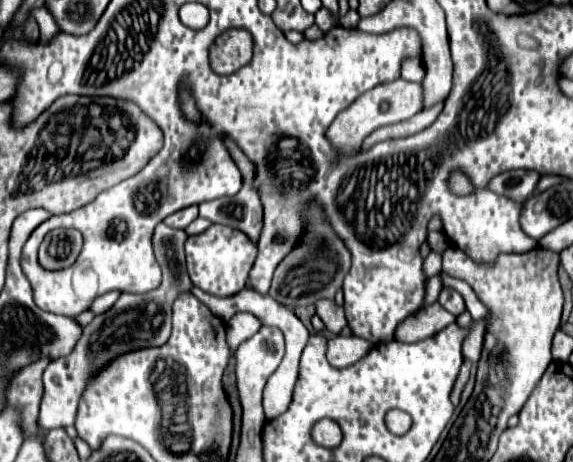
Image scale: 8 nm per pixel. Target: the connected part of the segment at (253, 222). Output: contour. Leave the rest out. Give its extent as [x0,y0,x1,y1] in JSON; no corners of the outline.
[200,138,262,240]

